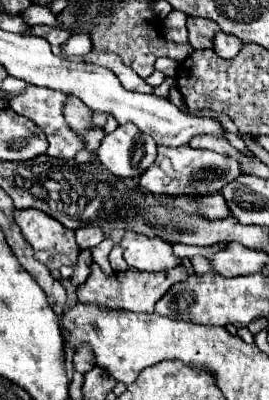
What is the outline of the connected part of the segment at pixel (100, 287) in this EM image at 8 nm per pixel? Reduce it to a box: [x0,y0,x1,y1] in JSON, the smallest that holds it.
[78,263,188,313]

